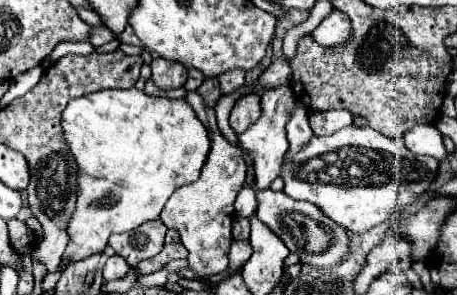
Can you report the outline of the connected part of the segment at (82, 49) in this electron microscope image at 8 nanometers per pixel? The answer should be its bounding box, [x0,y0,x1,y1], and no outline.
[42,43,94,67]

